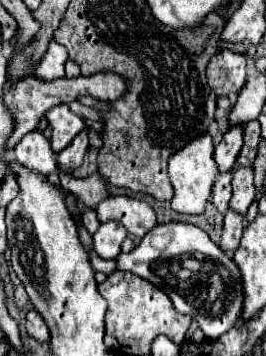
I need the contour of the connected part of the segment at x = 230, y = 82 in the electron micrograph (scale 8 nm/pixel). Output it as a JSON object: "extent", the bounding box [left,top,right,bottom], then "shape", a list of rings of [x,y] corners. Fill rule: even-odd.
{"extent":[208,51,246,95],"shape":[[[218,51],[208,65],[208,83],[216,95],[234,95],[246,83],[246,55]]]}

